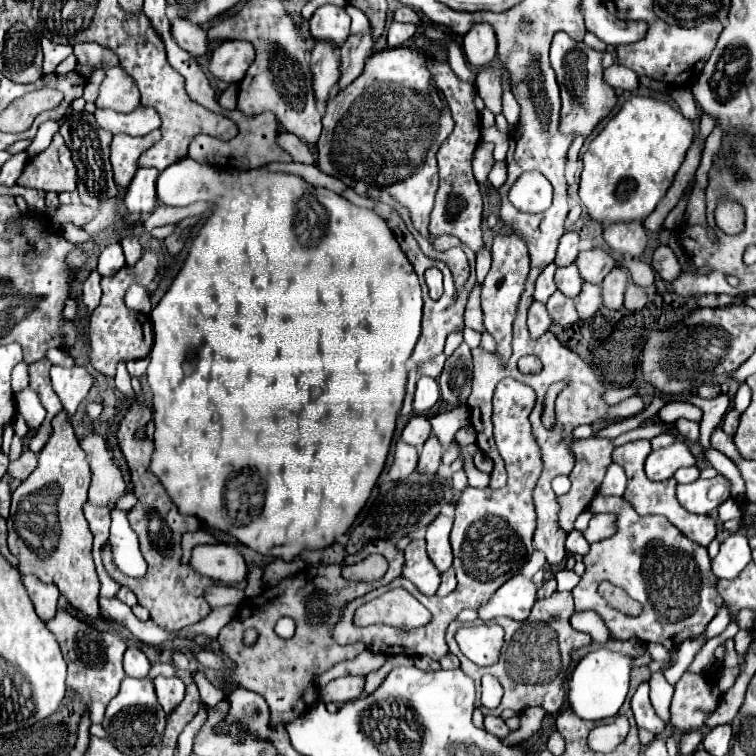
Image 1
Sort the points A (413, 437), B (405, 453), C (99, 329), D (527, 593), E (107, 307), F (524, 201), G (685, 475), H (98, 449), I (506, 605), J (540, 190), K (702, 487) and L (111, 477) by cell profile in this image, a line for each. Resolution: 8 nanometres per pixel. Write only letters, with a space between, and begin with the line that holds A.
A
B
C E
D I
F J
G
H L
K

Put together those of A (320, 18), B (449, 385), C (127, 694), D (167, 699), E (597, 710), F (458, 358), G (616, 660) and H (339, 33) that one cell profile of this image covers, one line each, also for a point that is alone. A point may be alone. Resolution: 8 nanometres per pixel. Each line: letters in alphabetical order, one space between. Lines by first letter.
A H
B F
C
D
E G

